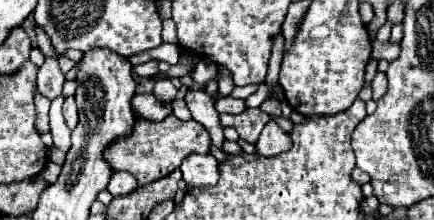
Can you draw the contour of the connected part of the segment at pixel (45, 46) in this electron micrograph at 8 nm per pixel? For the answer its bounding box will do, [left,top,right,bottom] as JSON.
[35,26,53,54]

